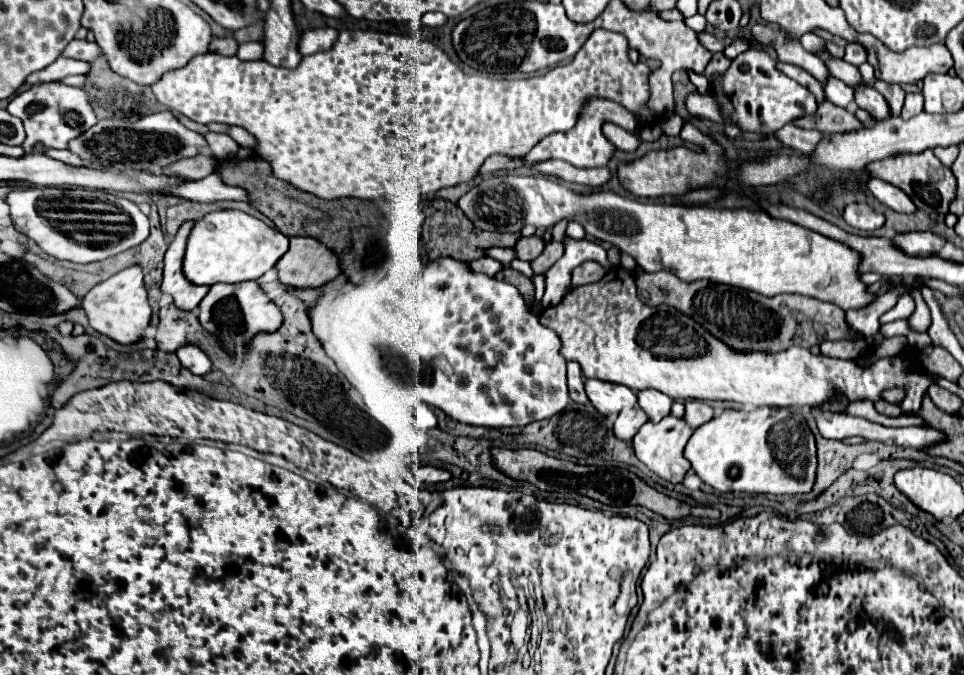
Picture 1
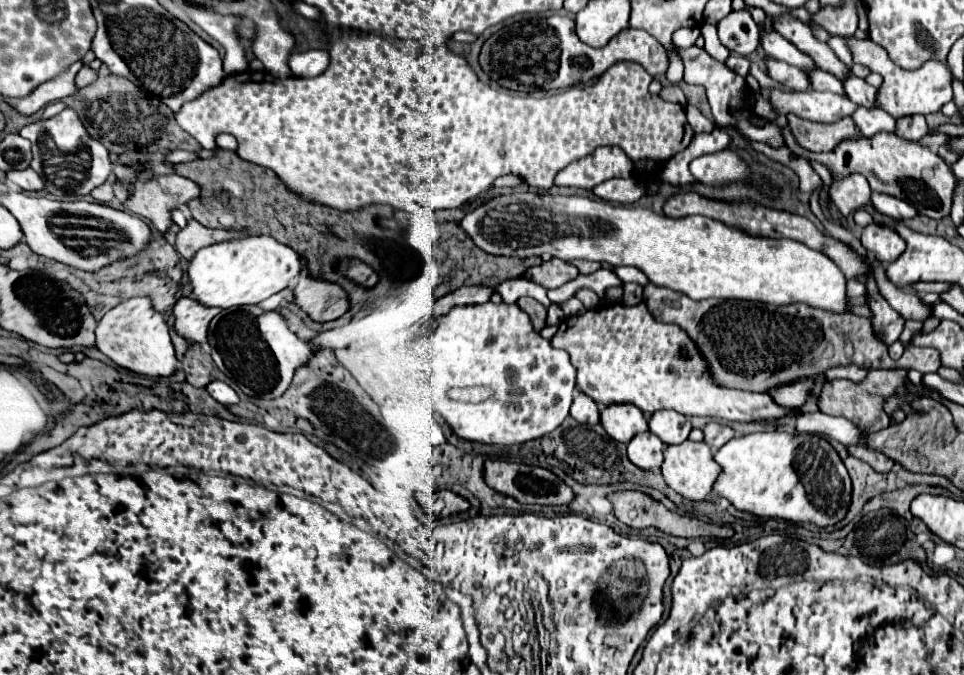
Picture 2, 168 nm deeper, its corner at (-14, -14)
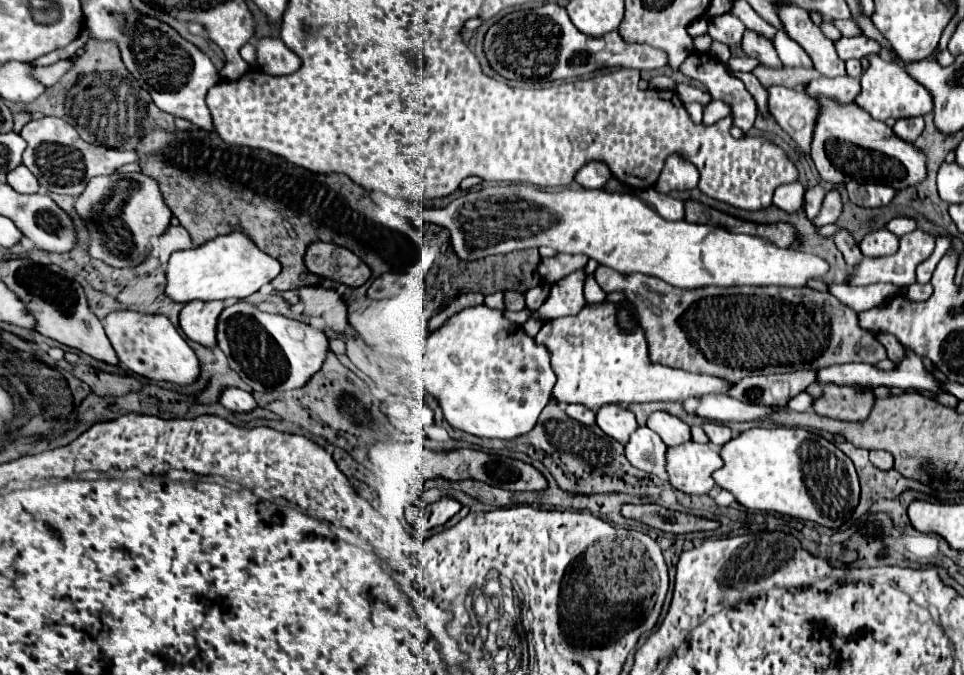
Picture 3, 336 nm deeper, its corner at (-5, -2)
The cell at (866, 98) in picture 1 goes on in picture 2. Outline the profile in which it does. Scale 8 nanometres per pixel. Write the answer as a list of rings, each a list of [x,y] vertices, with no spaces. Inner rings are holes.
[[[851,76],[851,78],[847,78],[847,82],[843,82],[843,86],[845,86],[845,94],[857,106],[863,106],[863,108],[869,108],[869,110],[877,108],[877,88],[869,86],[865,80]]]

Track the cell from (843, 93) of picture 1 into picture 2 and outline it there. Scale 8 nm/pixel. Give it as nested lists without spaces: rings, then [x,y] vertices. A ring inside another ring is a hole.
[[[813,70],[809,72],[809,78],[811,78],[811,88],[819,90],[819,92],[833,92],[833,94],[845,94],[843,90],[843,82],[837,80],[833,74],[827,74],[823,70]]]

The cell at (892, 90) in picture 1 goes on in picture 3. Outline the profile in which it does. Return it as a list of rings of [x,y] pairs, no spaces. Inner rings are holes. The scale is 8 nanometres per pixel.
[[[906,118],[906,120],[898,120],[894,124],[894,132],[898,138],[906,140],[906,142],[914,142],[924,130],[924,120],[922,118]]]

